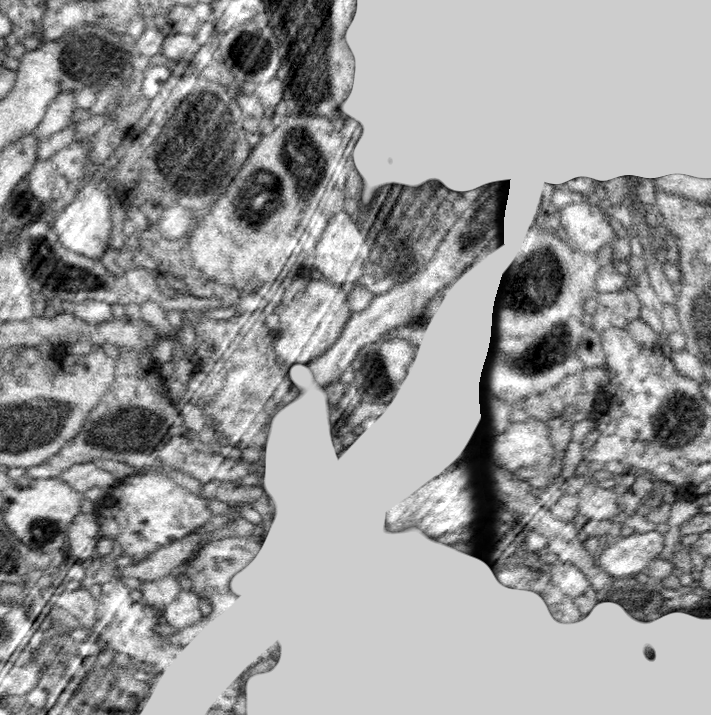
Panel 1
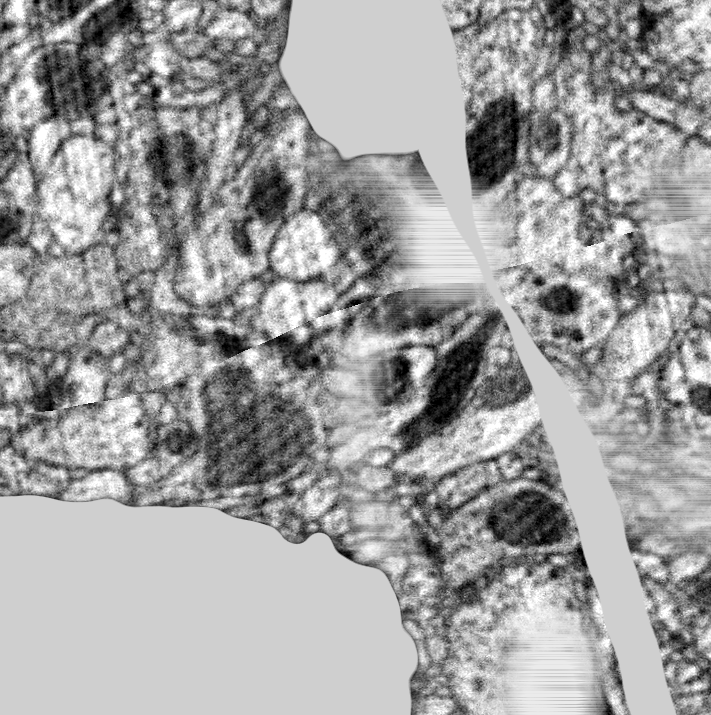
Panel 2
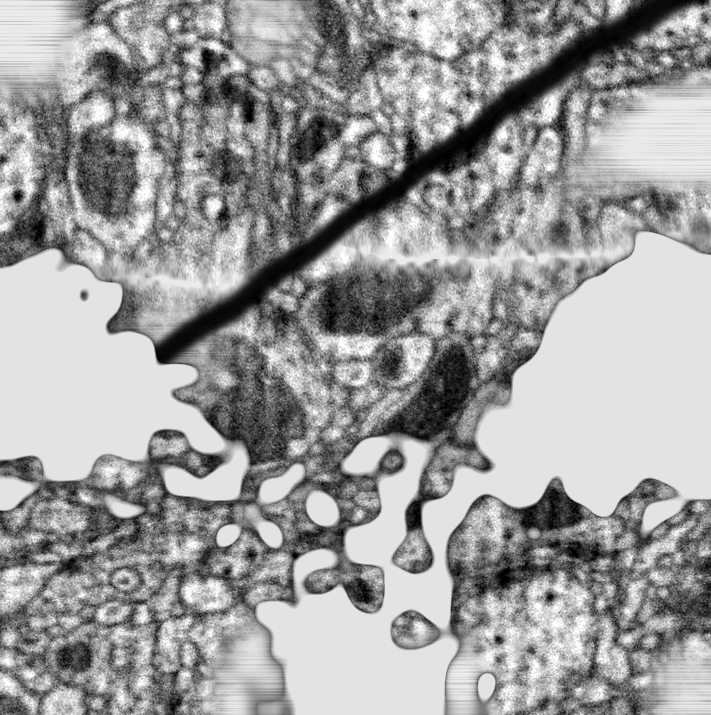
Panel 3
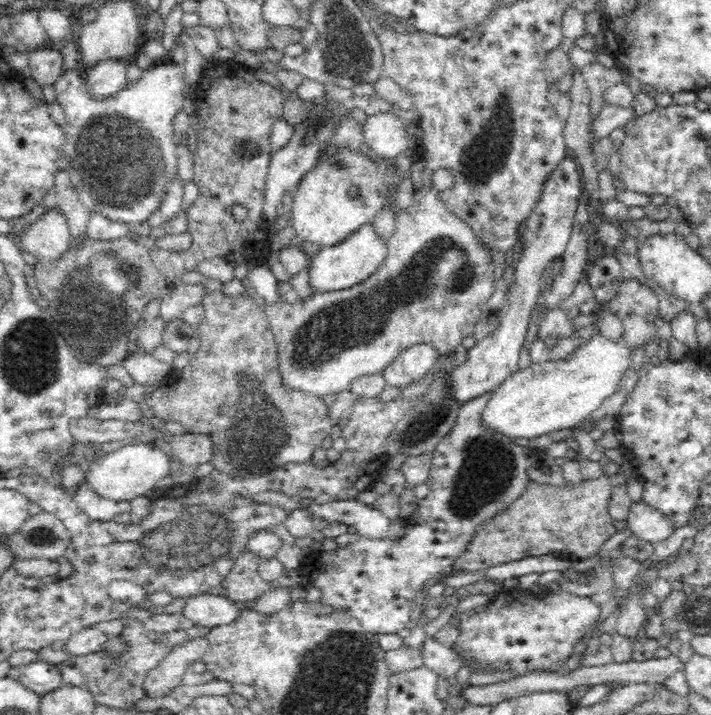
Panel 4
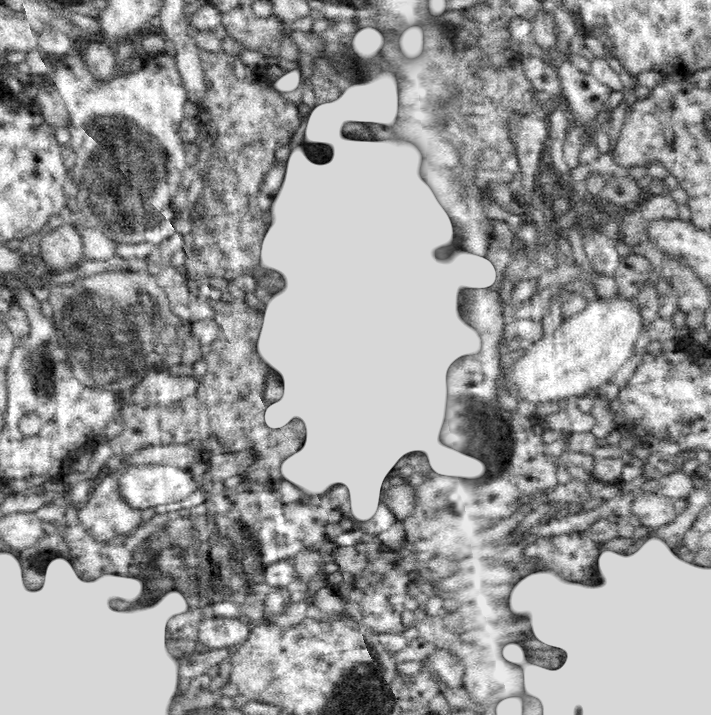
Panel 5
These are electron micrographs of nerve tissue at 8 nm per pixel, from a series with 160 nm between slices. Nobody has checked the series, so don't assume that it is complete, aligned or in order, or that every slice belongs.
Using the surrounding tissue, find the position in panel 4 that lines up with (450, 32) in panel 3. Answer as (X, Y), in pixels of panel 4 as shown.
(450, 11)

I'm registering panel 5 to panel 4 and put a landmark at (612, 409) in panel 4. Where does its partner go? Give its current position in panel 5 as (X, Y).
(604, 385)

